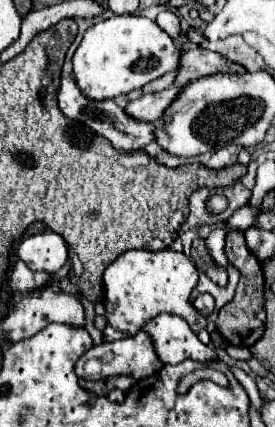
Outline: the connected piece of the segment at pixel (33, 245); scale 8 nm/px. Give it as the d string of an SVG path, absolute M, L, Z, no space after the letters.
M52 230L26 236L18 246L18 258L32 272L58 272L68 260L68 248L62 236Z

